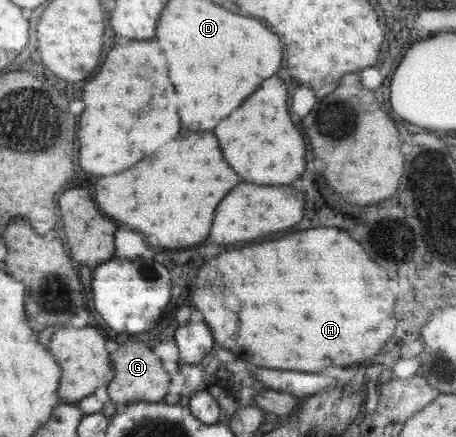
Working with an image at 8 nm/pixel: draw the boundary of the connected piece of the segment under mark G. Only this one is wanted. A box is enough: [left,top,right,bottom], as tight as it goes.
[106,342,169,408]

